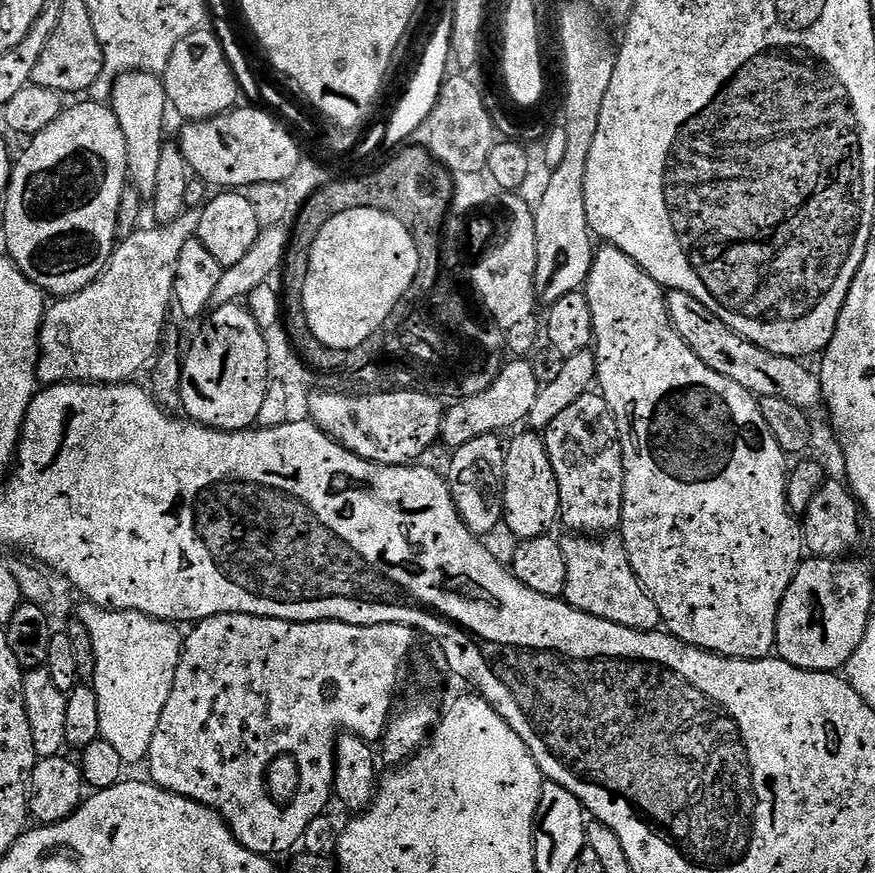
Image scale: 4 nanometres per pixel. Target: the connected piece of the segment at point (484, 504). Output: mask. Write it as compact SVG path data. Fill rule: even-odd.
M493 434L490 436L479 436L470 442L466 442L461 448L457 448L451 453L452 461L450 461L448 464L448 472L446 471L448 489L450 489L452 492L452 501L456 503L456 508L460 511L461 518L464 519L464 524L471 532L474 533L475 536L481 538L488 538L487 536L490 535L496 527L501 527L502 521L504 519L504 453L506 451L506 444L505 441L502 442L500 439L501 437L499 435Z

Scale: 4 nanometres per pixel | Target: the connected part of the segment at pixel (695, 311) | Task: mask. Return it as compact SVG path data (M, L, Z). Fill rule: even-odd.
M669 291L666 296L668 317L674 326L674 330L698 354L710 370L722 374L722 378L730 378L730 382L738 382L753 396L761 398L781 399L794 406L811 410L810 408L821 407L822 393L820 391L820 377L815 371L807 368L807 363L790 356L779 356L762 346L758 346L752 340L747 340L742 334L738 334L722 318L718 318L698 298L690 298L685 292Z

